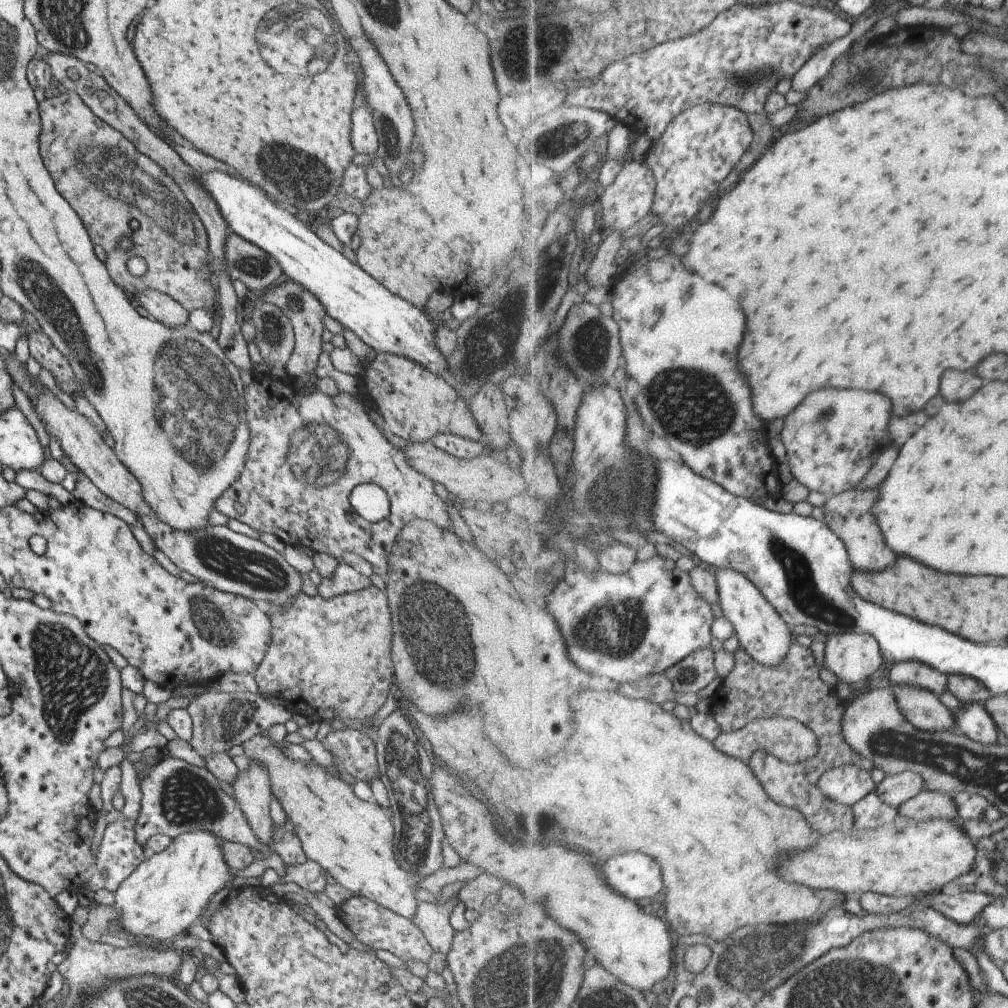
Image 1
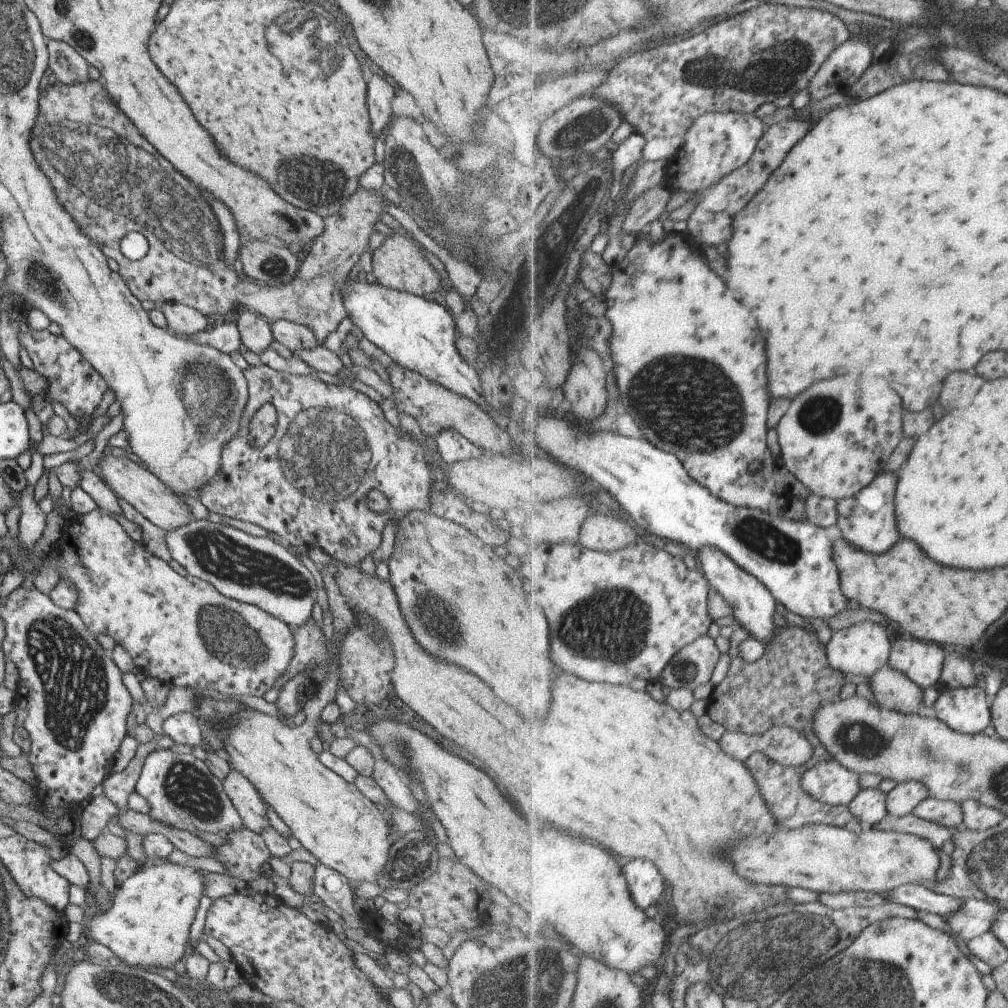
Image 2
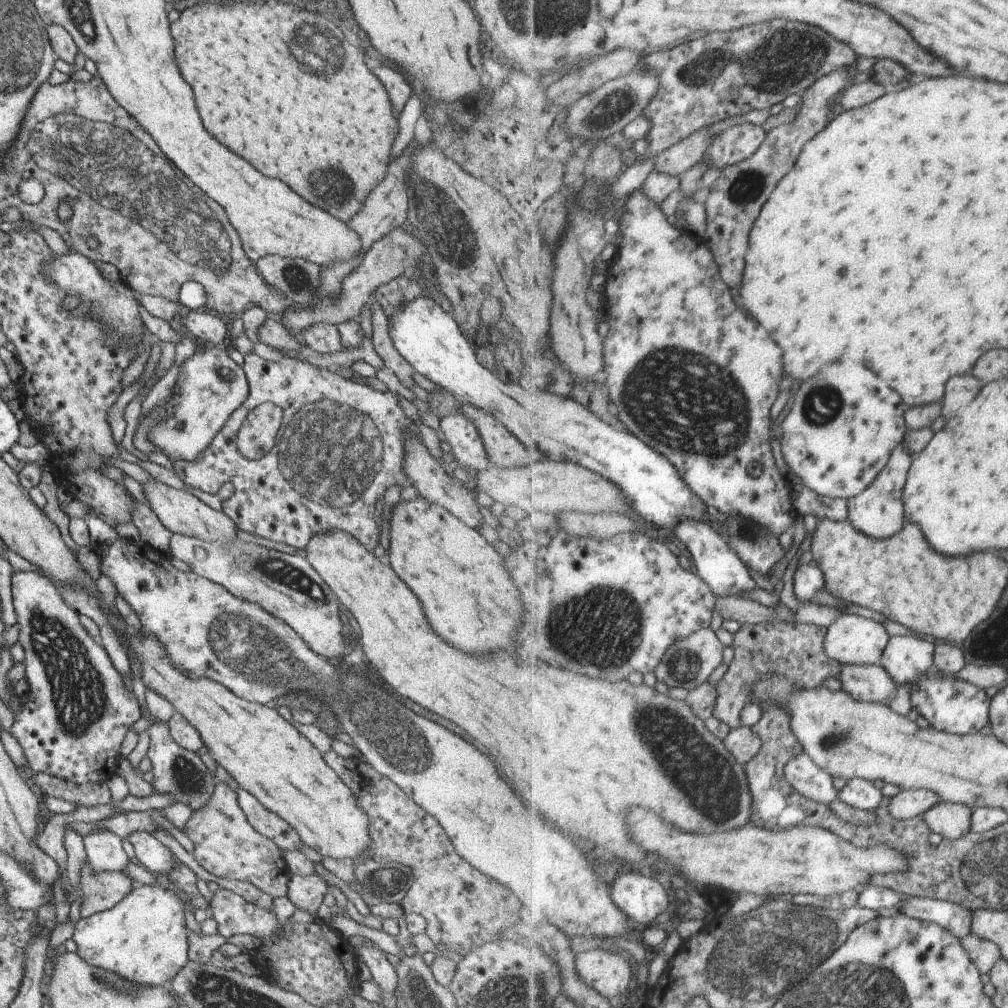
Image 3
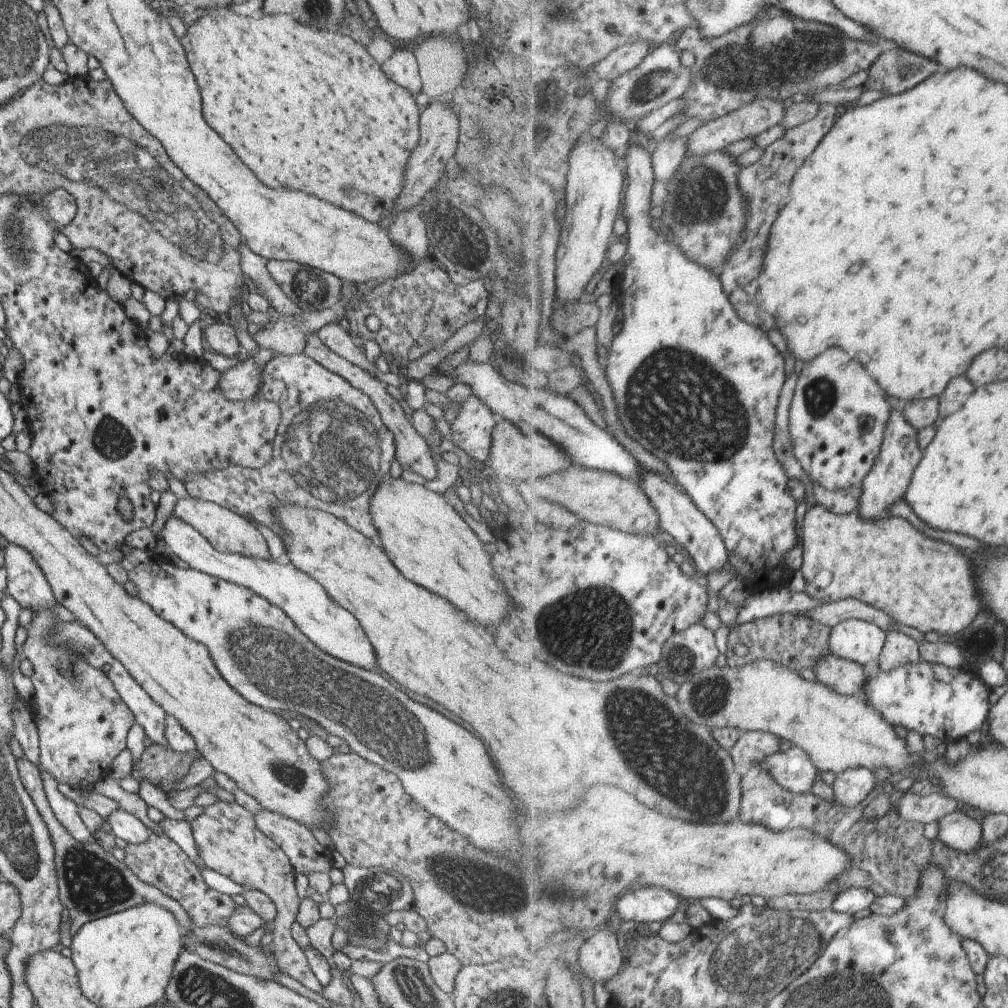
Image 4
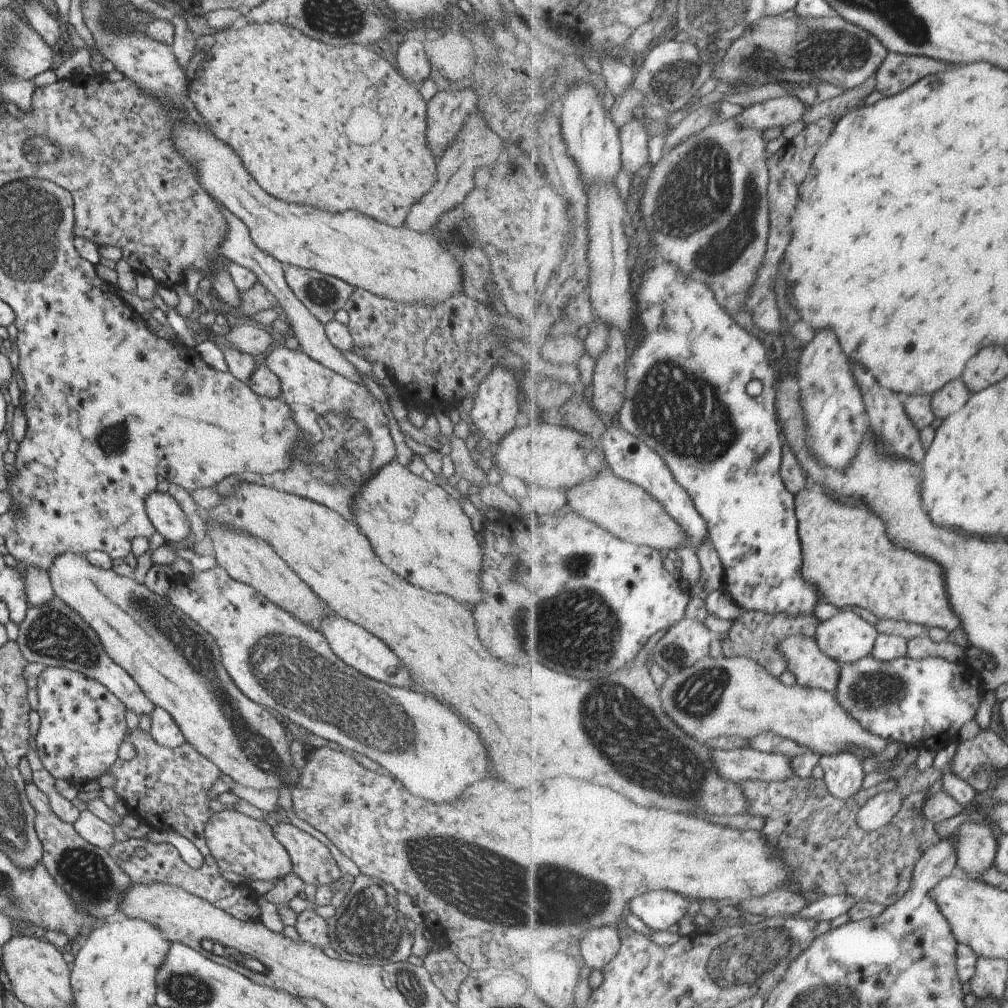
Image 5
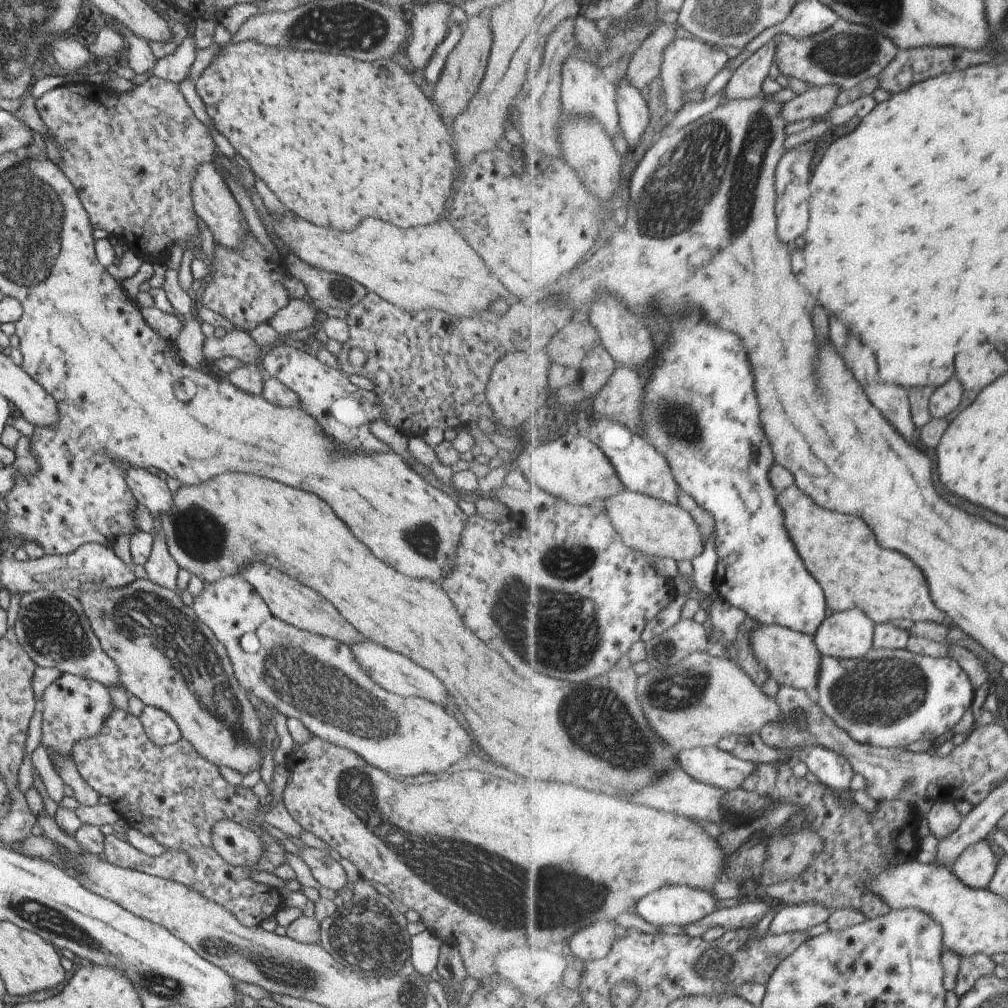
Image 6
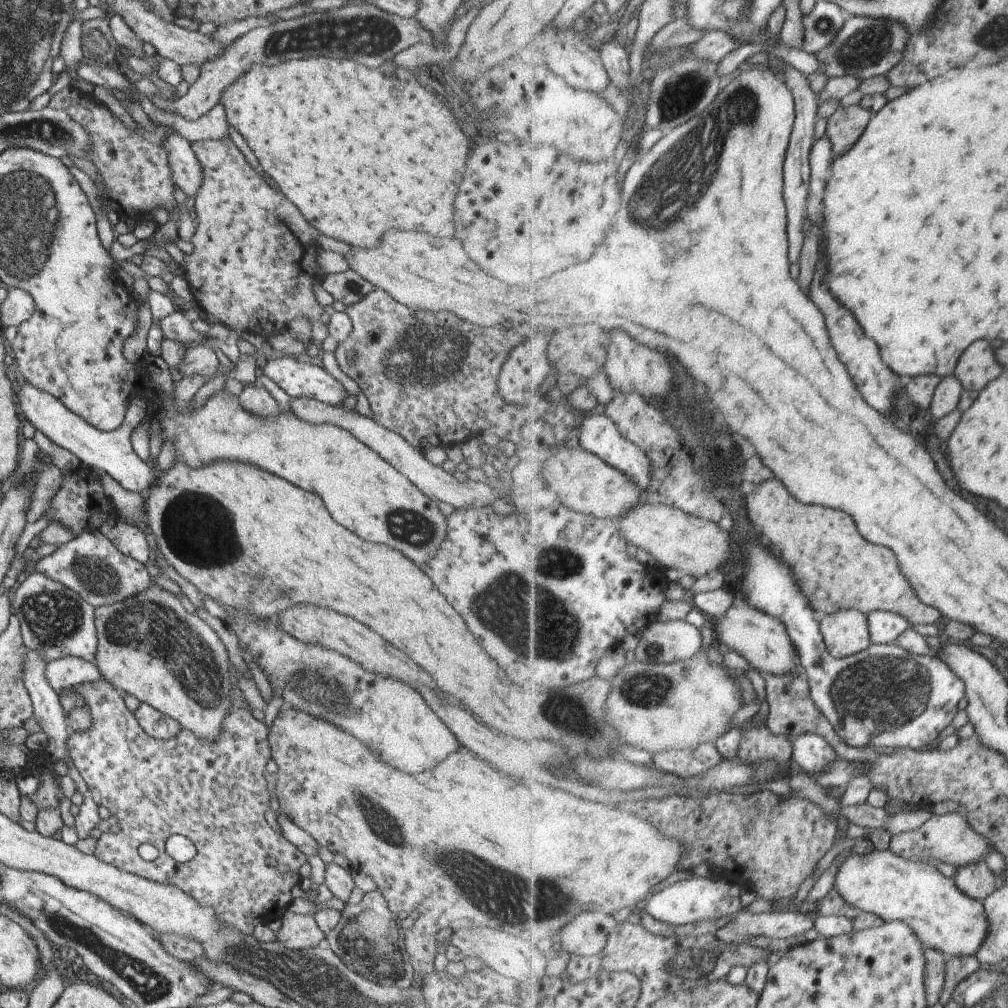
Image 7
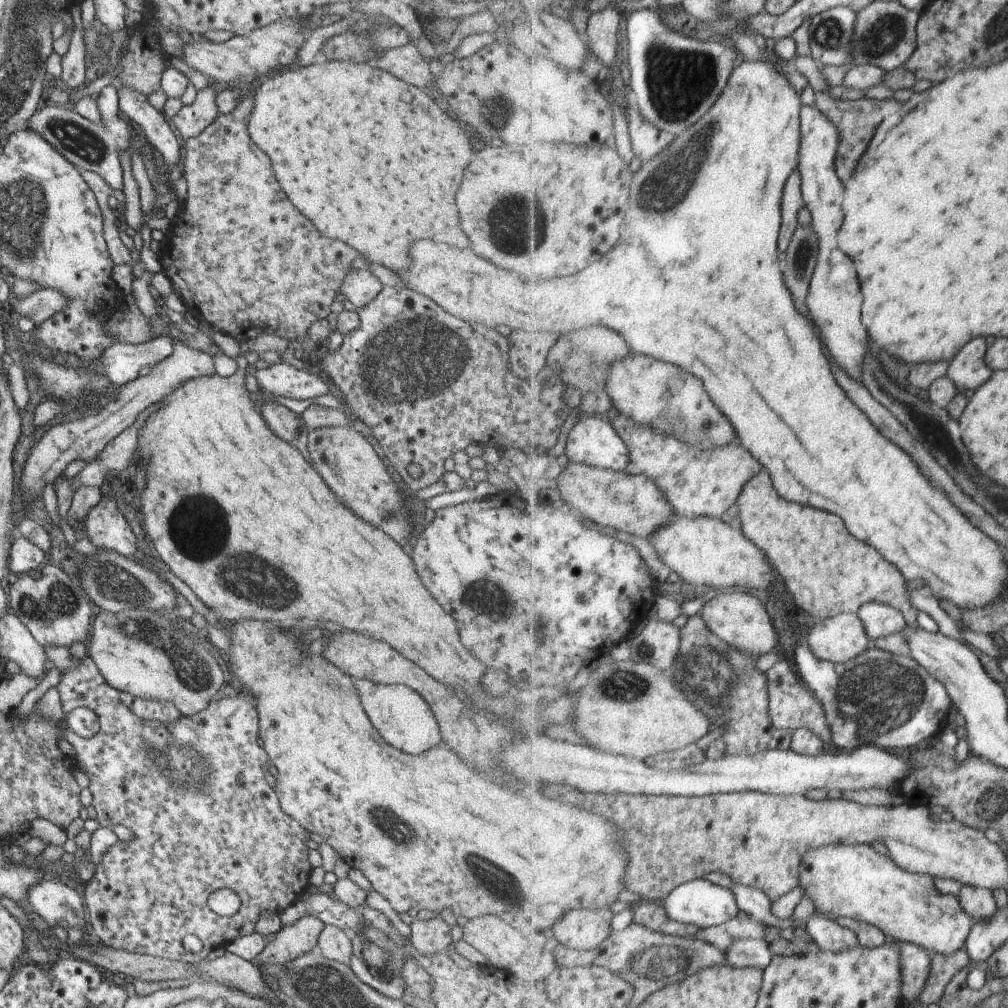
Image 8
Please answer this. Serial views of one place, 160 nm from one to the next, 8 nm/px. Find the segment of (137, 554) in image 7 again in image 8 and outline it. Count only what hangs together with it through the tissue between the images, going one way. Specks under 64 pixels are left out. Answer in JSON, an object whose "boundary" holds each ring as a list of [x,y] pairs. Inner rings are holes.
{"boundary":[[[111,495],[102,496],[84,514],[88,541],[99,549],[113,551],[122,557],[135,553],[136,540]]]}

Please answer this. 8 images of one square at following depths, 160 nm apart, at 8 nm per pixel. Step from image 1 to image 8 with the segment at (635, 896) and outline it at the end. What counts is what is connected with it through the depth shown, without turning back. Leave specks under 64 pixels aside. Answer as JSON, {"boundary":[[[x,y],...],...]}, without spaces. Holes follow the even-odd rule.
{"boundary":[[[695,879],[678,886],[663,901],[663,905],[673,920],[705,929],[733,920],[740,910],[737,895],[731,887],[721,887],[703,879]]]}

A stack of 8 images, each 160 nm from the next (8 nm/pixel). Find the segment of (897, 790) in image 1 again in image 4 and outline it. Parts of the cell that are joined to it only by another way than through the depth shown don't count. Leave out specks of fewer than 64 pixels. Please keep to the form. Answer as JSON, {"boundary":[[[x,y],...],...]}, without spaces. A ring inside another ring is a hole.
{"boundary":[[[907,791],[898,802],[897,812],[904,820],[930,823],[939,821],[947,814],[953,814],[960,807],[960,802],[951,796],[945,796],[943,791],[927,796],[915,796]]]}

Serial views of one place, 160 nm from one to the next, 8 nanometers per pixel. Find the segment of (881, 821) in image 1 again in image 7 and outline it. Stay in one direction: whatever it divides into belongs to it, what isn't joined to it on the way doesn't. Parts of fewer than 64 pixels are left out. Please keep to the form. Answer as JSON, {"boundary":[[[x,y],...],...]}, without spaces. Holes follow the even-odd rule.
{"boundary":[[[817,733],[799,735],[793,741],[793,762],[807,771],[822,771],[827,763],[833,762],[838,754],[825,740],[824,736]]]}

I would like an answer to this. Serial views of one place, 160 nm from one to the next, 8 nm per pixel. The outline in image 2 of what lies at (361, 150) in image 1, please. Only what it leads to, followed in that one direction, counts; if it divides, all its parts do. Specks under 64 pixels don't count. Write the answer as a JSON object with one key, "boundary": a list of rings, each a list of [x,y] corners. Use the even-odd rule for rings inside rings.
{"boundary":[[[373,74],[367,82],[367,110],[369,110],[369,118],[371,118],[370,131],[374,138],[389,122],[391,100],[393,100],[391,84],[385,82],[381,76]]]}

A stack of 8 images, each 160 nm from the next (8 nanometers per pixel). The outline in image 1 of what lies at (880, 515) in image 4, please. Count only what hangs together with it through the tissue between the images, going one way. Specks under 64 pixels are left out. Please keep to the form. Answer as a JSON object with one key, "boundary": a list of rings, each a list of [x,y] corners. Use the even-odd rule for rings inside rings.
{"boundary":[[[881,486],[870,489],[853,489],[828,498],[825,502],[825,522],[846,542],[854,568],[867,573],[877,573],[891,568],[898,560],[898,554],[887,544],[884,532],[874,513],[874,506],[882,496]]]}

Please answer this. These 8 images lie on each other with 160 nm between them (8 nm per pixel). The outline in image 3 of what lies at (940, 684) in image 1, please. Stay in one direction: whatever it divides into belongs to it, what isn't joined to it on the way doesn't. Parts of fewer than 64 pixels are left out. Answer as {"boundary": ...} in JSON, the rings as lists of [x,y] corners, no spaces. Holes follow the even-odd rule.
{"boundary":[[[893,636],[879,663],[900,687],[925,675],[934,666],[933,642],[916,636]]]}

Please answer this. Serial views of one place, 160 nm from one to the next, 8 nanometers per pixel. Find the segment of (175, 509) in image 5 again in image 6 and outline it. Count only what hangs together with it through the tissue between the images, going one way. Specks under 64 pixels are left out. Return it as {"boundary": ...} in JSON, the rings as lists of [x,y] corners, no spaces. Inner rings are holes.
{"boundary":[[[129,466],[125,470],[125,483],[135,501],[147,510],[149,518],[153,518],[155,522],[161,514],[165,516],[169,512],[173,502],[172,492],[158,476],[153,476],[147,470]]]}

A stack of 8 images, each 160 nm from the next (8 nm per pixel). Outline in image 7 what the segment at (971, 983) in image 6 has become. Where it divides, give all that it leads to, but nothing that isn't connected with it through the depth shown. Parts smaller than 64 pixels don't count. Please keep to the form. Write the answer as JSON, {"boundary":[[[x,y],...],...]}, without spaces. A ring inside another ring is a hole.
{"boundary":[[[976,955],[959,956],[949,959],[949,962],[947,962],[946,989],[943,990],[940,1004],[946,1006],[954,996],[954,991],[968,977],[978,972],[979,966],[981,966],[981,960]]]}

